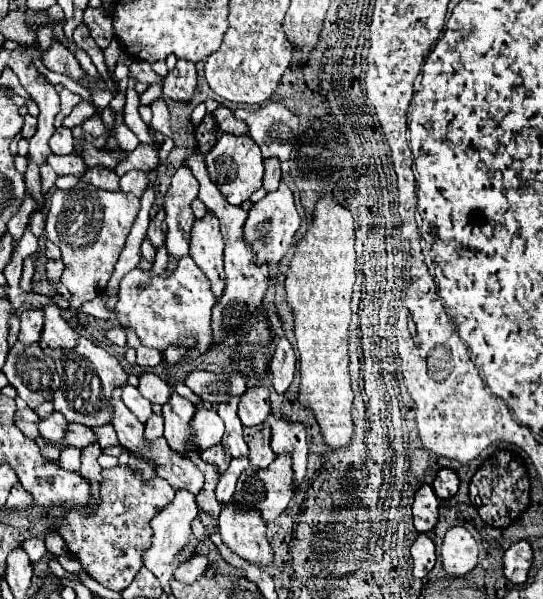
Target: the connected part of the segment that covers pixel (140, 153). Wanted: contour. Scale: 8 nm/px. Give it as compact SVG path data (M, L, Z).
M140 144L136 150L132 152L124 152L126 158L118 164L116 168L116 174L118 176L124 176L126 172L130 170L142 170L142 172L150 172L150 170L156 170L160 166L160 160L158 160L158 152L150 146L150 144Z

